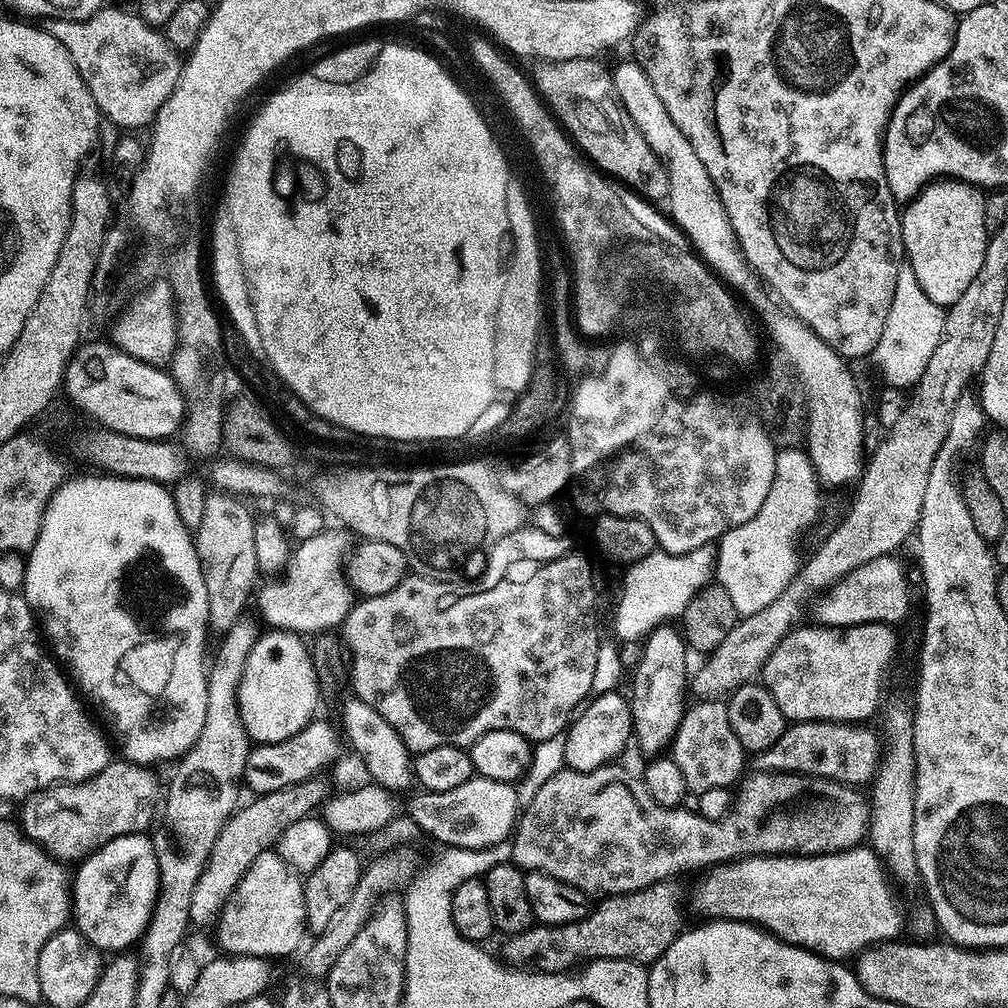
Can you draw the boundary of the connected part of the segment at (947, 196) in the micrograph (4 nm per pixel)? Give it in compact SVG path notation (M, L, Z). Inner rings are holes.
M941 178L927 184L914 199L907 201L900 218L906 264L917 275L922 290L931 302L941 306L958 302L958 298L962 298L966 291L966 286L970 286L970 282L978 278L978 270L982 270L982 262L986 258L990 235L984 209L985 197L985 193L975 184L967 184L959 178Z

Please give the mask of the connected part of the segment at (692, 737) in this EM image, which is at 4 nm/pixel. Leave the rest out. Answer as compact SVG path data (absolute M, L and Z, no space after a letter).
M719 699L699 701L693 707L691 705L673 736L670 754L678 763L690 788L697 788L699 791L712 787L728 788L734 780L739 781L746 753L730 724L727 703Z

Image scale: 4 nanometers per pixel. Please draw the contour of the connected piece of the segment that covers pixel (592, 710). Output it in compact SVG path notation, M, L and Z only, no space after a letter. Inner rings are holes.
M619 691L603 693L600 696L593 695L579 709L578 715L569 723L563 733L566 738L567 767L579 772L589 772L603 768L605 764L611 764L617 758L616 755L627 746L628 740L633 739L632 731L632 706L627 695L619 696Z

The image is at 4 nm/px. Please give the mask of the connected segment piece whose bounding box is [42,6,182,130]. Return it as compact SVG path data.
M104 6L91 16L54 16L42 24L44 31L66 46L66 54L78 66L101 117L124 128L120 130L140 130L136 128L155 121L156 111L170 98L182 67L181 57L170 47L163 31L132 12Z

